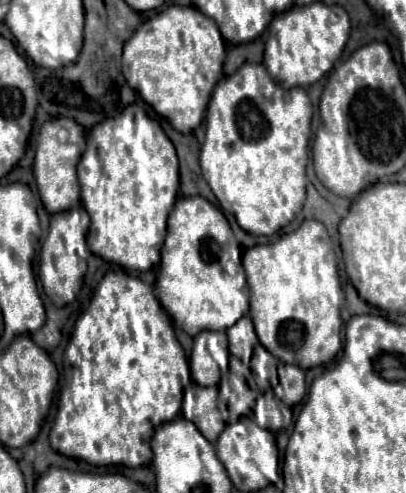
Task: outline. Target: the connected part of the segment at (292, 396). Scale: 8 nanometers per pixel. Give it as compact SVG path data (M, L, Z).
M278 364L278 376L280 386L284 388L284 404L294 406L300 404L300 400L306 394L306 382L304 382L304 370L294 364Z

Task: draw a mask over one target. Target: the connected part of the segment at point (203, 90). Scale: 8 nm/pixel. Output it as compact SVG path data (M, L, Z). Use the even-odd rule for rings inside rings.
M170 6L158 12L154 18L146 20L132 38L124 44L124 58L122 58L122 72L130 88L134 88L160 116L168 118L170 124L182 132L190 134L194 128L200 126L204 112L210 100L210 94L223 77L223 63L226 57L226 43L218 32L218 26L212 18L204 16L194 6Z

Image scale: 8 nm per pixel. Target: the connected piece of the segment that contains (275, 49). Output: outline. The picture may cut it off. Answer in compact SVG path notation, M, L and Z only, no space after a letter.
M312 2L306 6L292 6L278 14L268 26L268 40L264 52L264 66L272 80L282 88L310 86L320 80L340 58L350 34L350 18L342 6L326 6Z

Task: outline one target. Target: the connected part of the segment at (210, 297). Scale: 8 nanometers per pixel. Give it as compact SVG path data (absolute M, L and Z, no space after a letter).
M202 196L178 198L168 216L168 234L162 246L156 298L174 320L174 324L190 336L196 336L202 330L226 330L248 314L250 292L246 286L246 274L240 264L240 246L234 242L226 216Z

